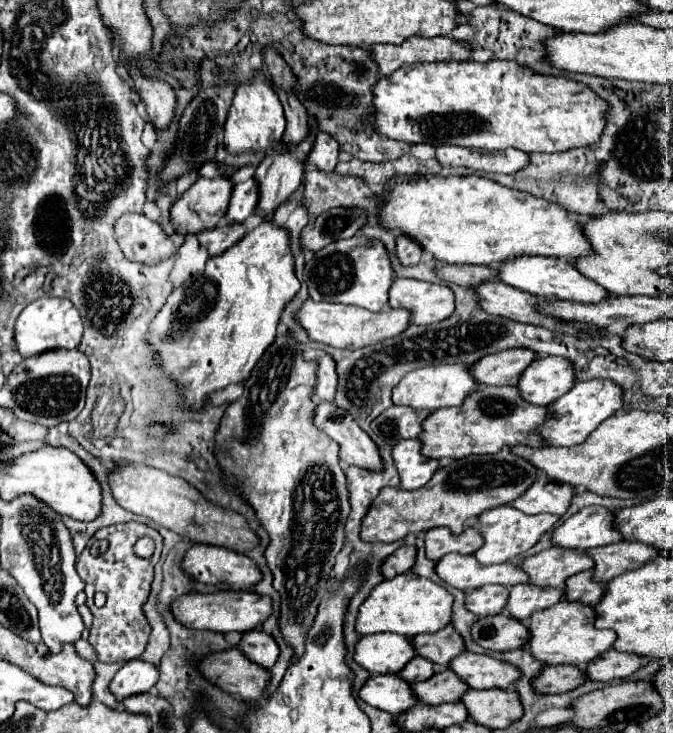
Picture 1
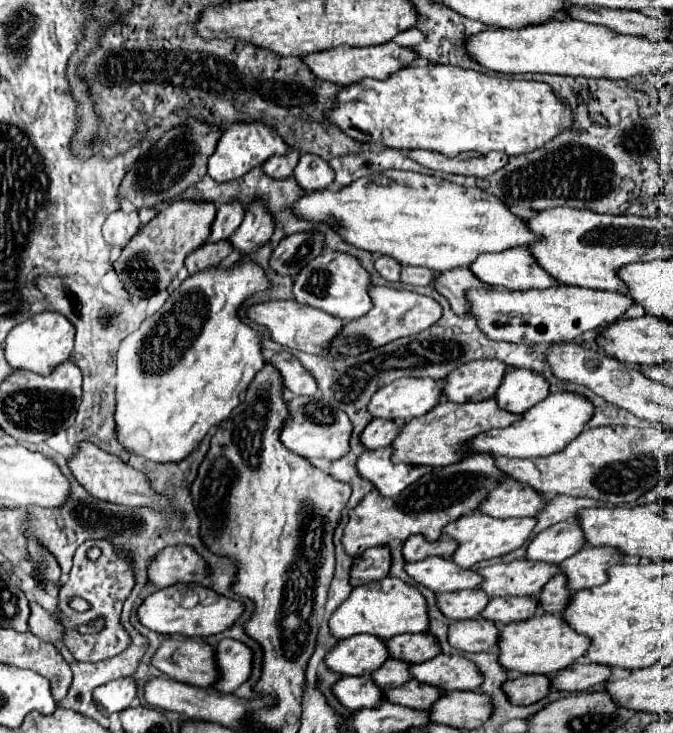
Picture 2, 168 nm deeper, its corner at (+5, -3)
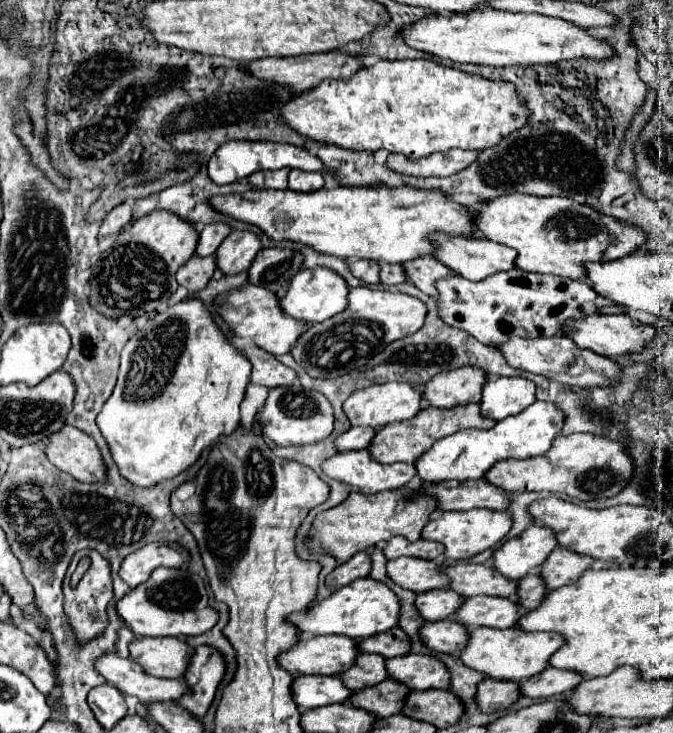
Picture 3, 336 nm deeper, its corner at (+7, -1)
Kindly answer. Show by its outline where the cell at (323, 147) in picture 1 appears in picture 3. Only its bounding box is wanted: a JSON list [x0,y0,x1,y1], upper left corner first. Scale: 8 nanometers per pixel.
[289,169,323,193]

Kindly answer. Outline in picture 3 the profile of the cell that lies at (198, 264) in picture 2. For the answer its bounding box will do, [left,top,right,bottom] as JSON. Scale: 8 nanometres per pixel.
[177,255,215,293]

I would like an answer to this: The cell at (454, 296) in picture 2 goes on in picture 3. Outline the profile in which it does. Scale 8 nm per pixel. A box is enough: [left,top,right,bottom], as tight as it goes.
[403,257,451,297]

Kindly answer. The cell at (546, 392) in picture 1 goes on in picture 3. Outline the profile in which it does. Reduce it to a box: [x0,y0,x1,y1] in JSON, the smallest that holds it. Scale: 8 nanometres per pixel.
[479,377,535,421]

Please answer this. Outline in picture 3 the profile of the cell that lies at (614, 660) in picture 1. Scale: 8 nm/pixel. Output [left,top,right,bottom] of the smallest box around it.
[519,667,583,699]

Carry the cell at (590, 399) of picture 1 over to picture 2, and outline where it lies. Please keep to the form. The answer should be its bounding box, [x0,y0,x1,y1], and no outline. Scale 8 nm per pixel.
[471,393,595,457]

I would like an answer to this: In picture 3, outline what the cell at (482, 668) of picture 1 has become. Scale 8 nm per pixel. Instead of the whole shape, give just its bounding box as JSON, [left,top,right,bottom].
[385,655,449,689]

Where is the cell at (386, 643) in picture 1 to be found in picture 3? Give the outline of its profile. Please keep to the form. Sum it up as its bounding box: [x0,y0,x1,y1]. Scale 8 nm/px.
[277,637,359,675]

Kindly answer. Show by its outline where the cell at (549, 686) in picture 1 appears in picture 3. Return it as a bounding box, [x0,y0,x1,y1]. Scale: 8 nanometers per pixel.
[475,681,521,713]

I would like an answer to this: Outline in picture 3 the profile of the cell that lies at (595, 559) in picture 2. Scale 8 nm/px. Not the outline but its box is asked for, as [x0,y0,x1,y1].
[539,547,595,591]

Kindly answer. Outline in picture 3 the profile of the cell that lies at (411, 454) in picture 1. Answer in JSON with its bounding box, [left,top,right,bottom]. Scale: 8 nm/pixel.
[321,449,417,495]

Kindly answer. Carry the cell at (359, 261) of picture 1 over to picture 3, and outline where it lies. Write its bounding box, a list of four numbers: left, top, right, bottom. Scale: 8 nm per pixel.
[281,267,349,325]

